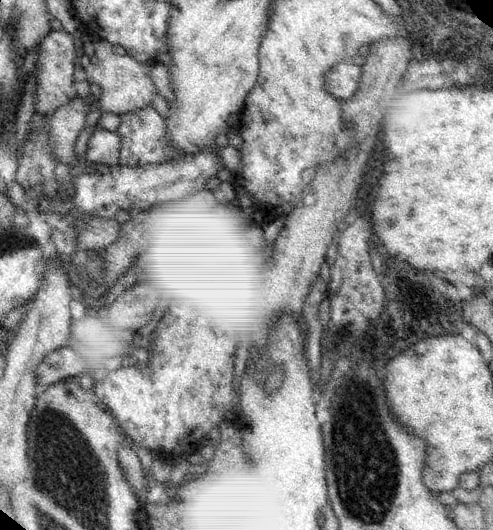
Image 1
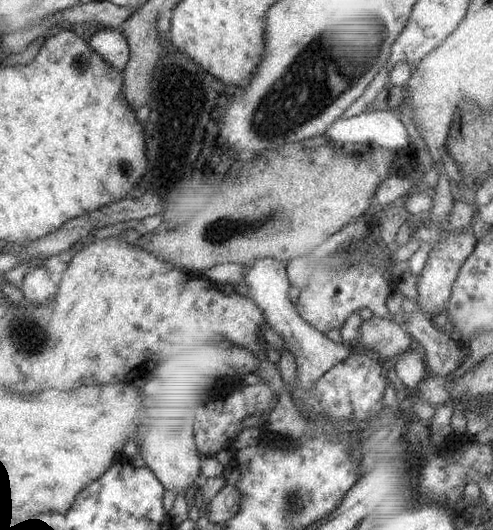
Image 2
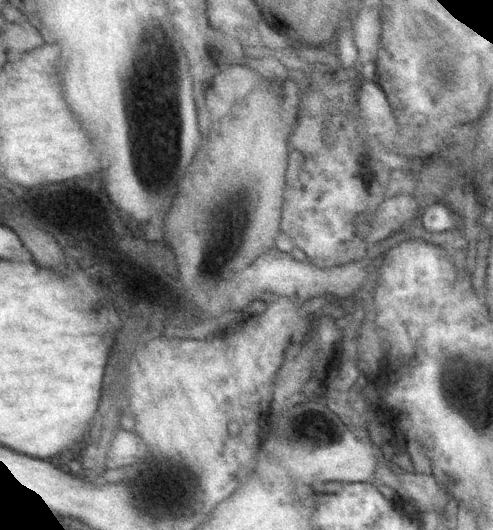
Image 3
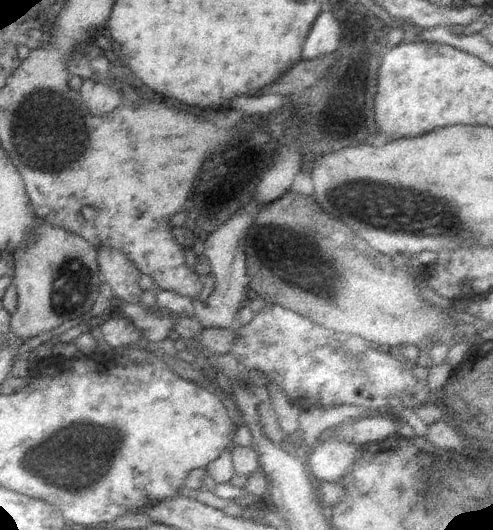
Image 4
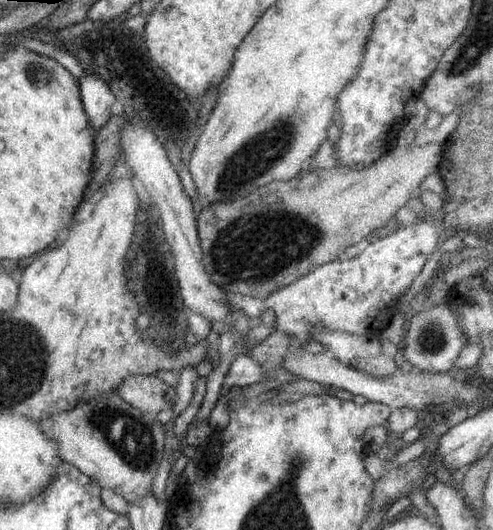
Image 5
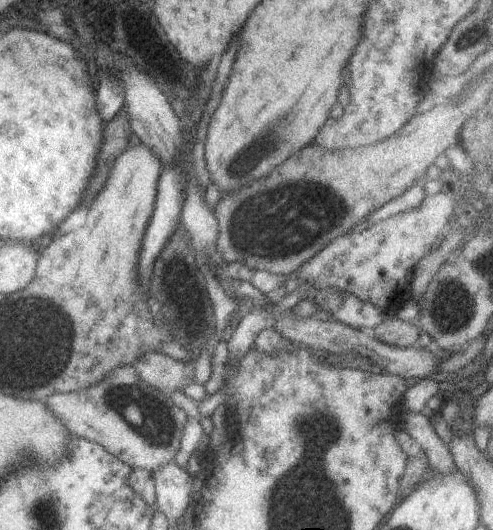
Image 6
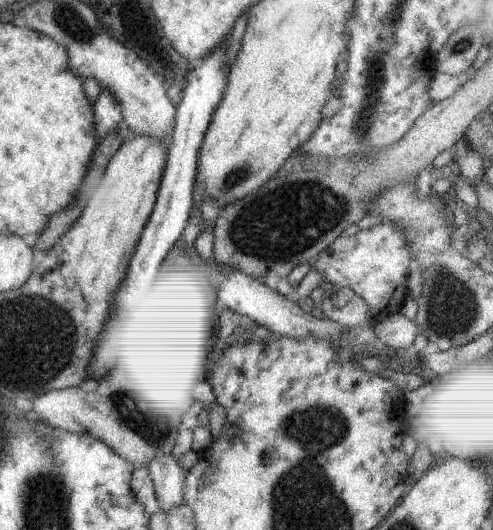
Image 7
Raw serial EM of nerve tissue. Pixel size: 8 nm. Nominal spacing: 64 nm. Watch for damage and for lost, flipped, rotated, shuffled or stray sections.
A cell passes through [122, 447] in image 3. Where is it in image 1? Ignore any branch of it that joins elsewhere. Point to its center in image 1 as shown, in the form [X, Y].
[343, 80]

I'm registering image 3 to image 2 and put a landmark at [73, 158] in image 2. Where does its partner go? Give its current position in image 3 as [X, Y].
[57, 340]

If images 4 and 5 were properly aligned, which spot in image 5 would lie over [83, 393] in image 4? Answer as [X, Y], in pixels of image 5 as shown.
[227, 498]

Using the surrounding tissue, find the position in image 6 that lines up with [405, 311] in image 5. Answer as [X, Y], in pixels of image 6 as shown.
[425, 281]

